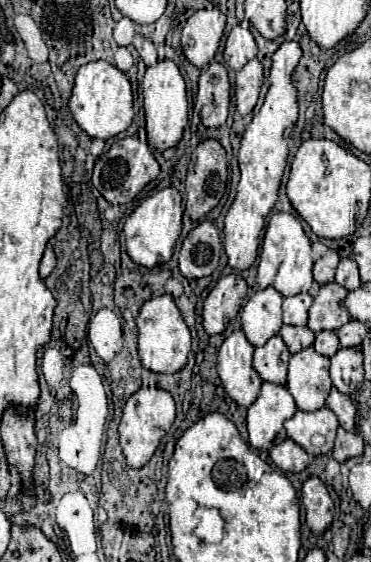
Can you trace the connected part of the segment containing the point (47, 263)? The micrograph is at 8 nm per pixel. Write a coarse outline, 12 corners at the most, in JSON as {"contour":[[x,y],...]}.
{"contour":[[48,245],[40,263],[40,277],[46,279],[56,265],[56,255]]}

